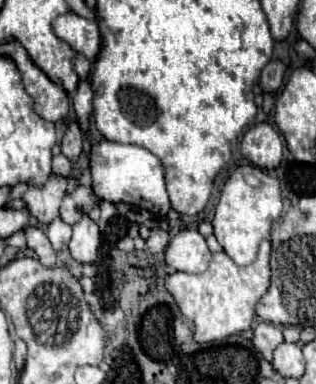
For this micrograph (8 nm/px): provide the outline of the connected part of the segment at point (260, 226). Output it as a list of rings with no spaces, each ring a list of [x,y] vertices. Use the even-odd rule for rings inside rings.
[[[251,164],[239,166],[221,190],[221,198],[213,218],[215,238],[237,264],[247,266],[255,260],[261,240],[269,236],[271,226],[281,216],[281,212],[283,212],[283,196],[279,180],[261,172],[257,166]]]

